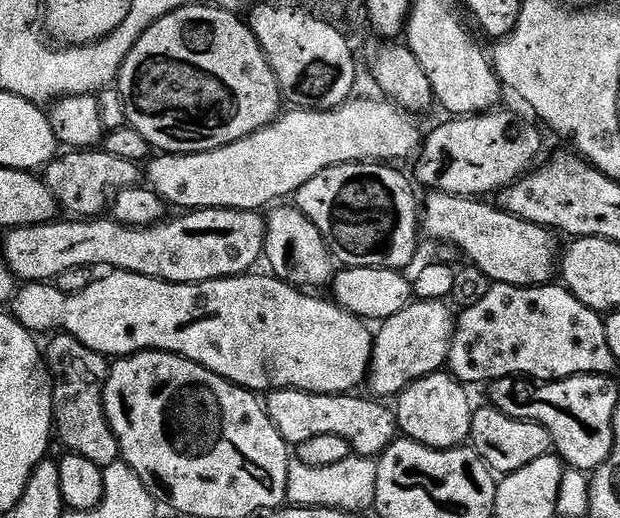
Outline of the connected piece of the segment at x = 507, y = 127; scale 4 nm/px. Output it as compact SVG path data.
M503 107L447 120L451 121L437 126L432 133L424 136L414 162L414 180L419 180L424 190L483 199L488 196L486 193L498 194L512 185L540 160L542 135L533 126L522 125Z

